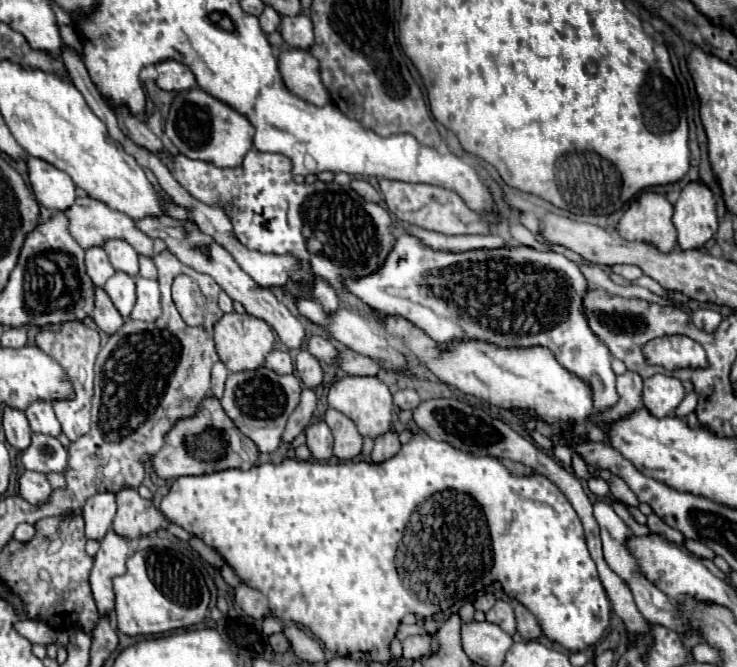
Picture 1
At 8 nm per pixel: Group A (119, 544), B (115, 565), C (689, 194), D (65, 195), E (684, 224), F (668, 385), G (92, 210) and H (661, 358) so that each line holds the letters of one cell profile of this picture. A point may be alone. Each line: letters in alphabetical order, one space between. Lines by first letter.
A B
C E
D
F
G
H

